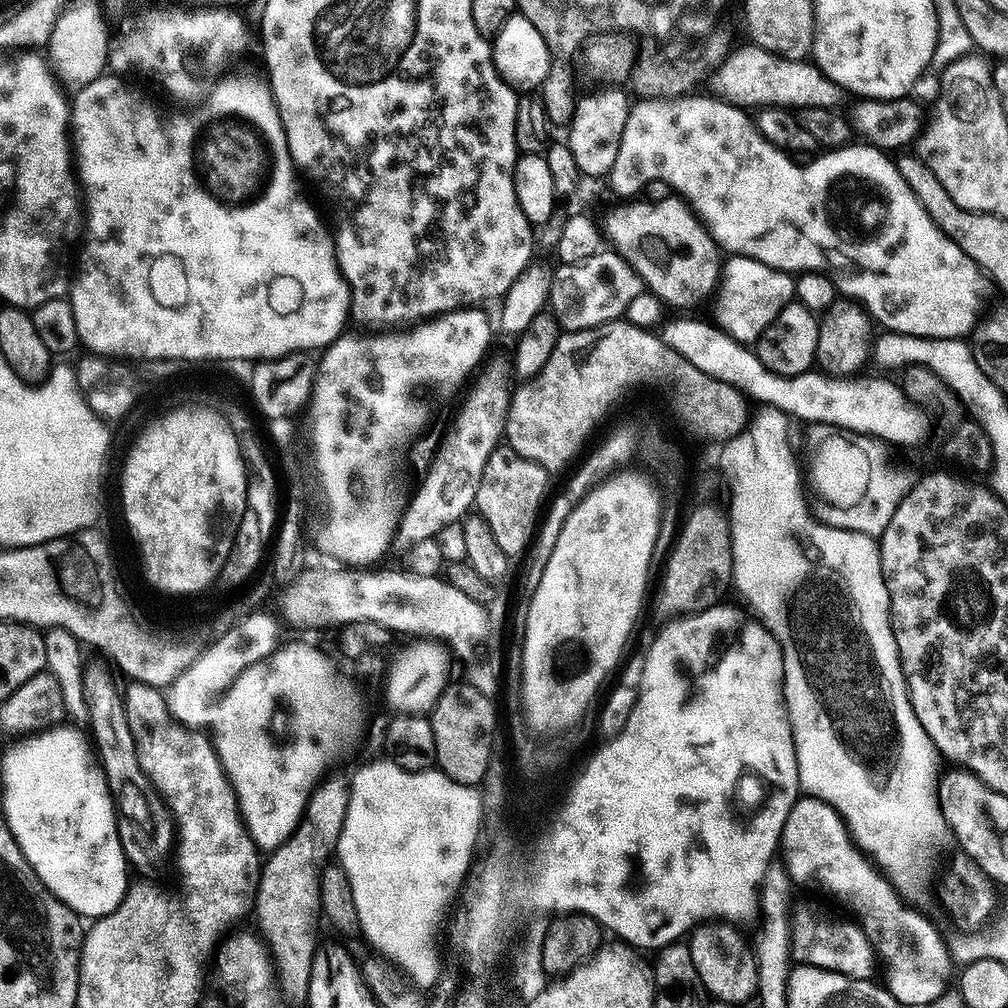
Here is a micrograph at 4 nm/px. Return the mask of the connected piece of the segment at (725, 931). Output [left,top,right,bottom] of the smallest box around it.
[686,918,758,1004]

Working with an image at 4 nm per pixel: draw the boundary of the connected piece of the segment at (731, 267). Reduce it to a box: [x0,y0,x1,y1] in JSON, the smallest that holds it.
[715,255,796,346]

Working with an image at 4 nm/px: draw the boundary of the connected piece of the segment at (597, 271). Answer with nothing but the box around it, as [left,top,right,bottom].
[547,250,644,332]

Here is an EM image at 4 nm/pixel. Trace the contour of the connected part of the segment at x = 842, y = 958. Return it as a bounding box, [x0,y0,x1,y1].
[792,908,878,980]

